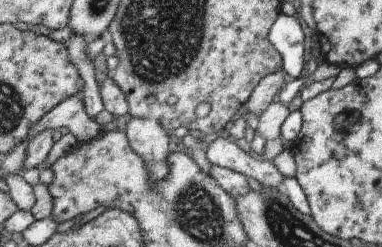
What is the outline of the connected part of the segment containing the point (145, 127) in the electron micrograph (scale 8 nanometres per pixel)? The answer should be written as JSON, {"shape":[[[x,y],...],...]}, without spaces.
{"shape":[[[132,116],[125,123],[129,144],[148,166],[149,180],[155,184],[169,172],[167,155],[170,153],[170,137],[157,119]]]}

